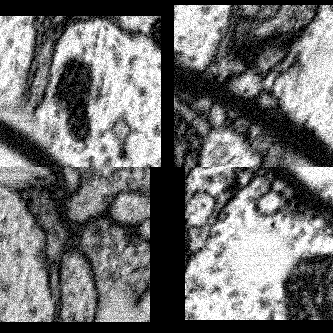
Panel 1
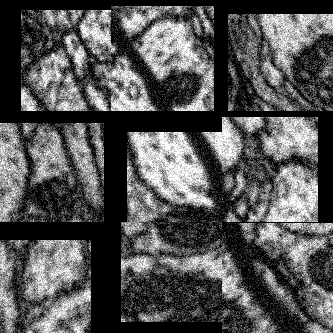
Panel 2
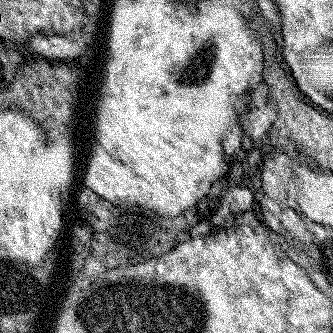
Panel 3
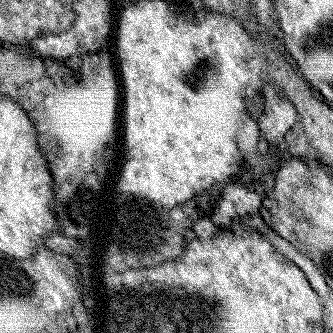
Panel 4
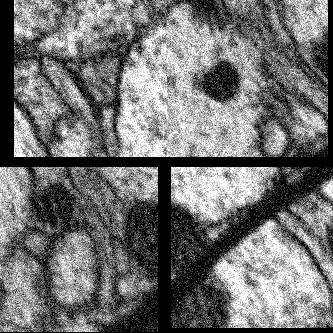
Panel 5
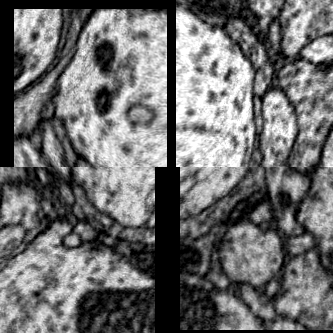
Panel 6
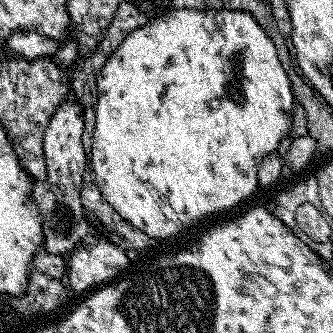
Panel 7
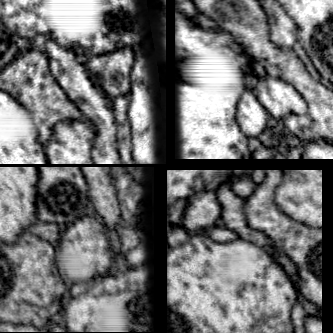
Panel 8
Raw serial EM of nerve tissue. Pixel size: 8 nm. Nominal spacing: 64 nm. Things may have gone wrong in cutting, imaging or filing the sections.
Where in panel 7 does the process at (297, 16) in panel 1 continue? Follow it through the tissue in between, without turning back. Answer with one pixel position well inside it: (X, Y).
(23, 95)

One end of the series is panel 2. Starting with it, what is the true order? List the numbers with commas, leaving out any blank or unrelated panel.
2, 8, 5, 4, 3, 7, 6, 1

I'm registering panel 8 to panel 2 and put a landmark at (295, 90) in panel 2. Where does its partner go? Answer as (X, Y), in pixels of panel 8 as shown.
(307, 58)

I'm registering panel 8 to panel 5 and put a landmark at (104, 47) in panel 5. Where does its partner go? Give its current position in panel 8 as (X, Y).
(118, 38)

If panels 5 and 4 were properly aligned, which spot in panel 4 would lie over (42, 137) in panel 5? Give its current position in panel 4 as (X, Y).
(45, 144)

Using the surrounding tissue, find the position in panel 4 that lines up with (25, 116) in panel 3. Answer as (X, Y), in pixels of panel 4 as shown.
(11, 107)

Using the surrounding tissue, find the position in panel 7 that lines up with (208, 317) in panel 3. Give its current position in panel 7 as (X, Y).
(215, 299)

